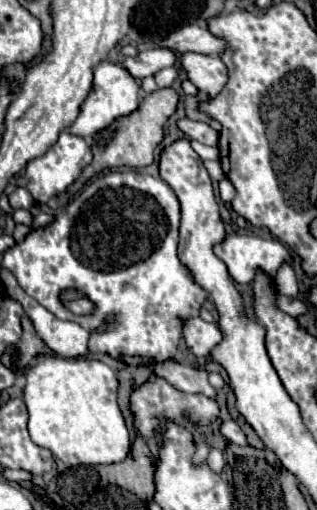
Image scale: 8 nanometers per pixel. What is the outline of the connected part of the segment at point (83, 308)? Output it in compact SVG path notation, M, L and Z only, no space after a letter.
M75 290L65 292L65 294L63 294L63 298L69 302L69 308L71 308L75 314L89 314L89 312L93 310L93 304L91 304L85 296L77 294Z

